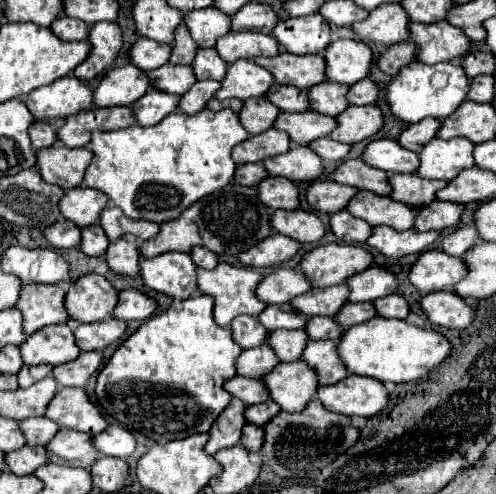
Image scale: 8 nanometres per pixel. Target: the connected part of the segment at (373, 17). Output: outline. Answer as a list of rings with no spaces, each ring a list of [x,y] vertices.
[[[384,4],[382,8],[374,8],[366,20],[352,24],[352,30],[364,42],[390,46],[408,40],[408,22],[410,20],[400,4]]]

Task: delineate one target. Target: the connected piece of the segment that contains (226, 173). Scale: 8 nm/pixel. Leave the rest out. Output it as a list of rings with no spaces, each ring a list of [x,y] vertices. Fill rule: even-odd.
[[[202,110],[192,116],[174,112],[162,124],[150,128],[134,124],[114,132],[94,132],[88,144],[94,160],[86,168],[84,186],[104,192],[132,220],[162,224],[178,218],[196,200],[232,180],[236,164],[230,158],[230,150],[248,138],[232,110],[210,112]]]

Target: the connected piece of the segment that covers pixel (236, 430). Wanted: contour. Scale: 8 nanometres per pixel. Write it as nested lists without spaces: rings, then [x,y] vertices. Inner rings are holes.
[[[234,398],[228,406],[226,412],[222,412],[222,416],[218,416],[218,420],[212,424],[208,436],[210,440],[206,442],[206,452],[216,454],[222,448],[230,448],[236,446],[240,442],[240,434],[242,434],[242,426],[246,424],[242,412],[244,412],[244,404]]]

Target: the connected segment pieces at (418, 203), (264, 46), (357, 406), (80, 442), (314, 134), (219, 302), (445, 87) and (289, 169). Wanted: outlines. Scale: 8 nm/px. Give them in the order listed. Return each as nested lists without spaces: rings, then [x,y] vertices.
[[[392,174],[390,176],[390,198],[398,200],[410,208],[428,206],[436,200],[436,190],[444,188],[446,182],[442,180],[426,180],[414,174]]]
[[[228,32],[226,36],[218,38],[218,44],[214,48],[228,64],[240,58],[274,56],[280,52],[276,40],[258,32]]]
[[[350,374],[338,384],[320,386],[318,400],[328,412],[346,416],[374,416],[386,406],[388,392],[378,380]]]
[[[60,428],[58,436],[54,436],[50,444],[46,444],[48,460],[54,464],[70,464],[88,470],[98,458],[98,452],[94,450],[90,438],[92,434]]]
[[[314,110],[306,112],[280,112],[274,122],[276,130],[282,130],[290,136],[292,142],[308,144],[316,138],[328,136],[336,128],[336,118],[318,114]]]
[[[220,262],[214,270],[196,268],[196,276],[198,276],[198,290],[202,294],[208,294],[208,296],[214,298],[214,322],[218,326],[228,328],[232,318],[236,318],[240,314],[258,316],[266,308],[266,304],[260,302],[254,296],[254,288],[264,278],[264,270],[244,268],[244,266],[234,266],[234,264],[228,264],[228,262]]]
[[[412,62],[408,66],[402,66],[400,74],[392,76],[392,80],[384,86],[382,96],[390,106],[390,112],[394,118],[406,124],[416,124],[428,116],[438,120],[450,116],[466,100],[468,84],[470,84],[470,78],[464,74],[460,62],[440,62],[434,66]]]
[[[292,146],[284,154],[262,160],[262,166],[266,168],[268,176],[284,176],[294,182],[310,182],[324,170],[322,160],[306,146]]]

